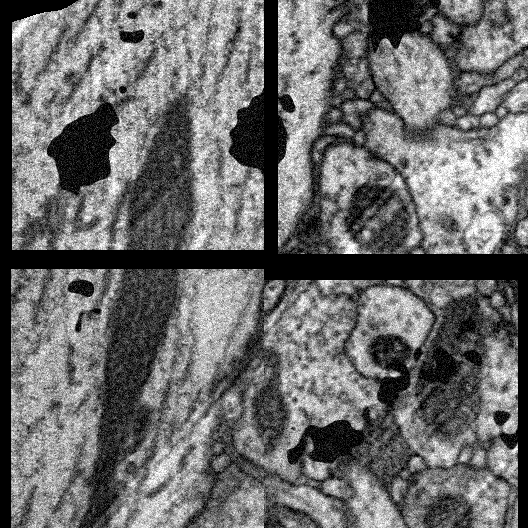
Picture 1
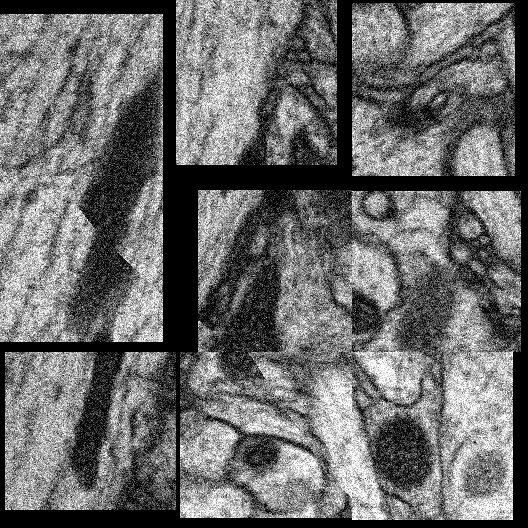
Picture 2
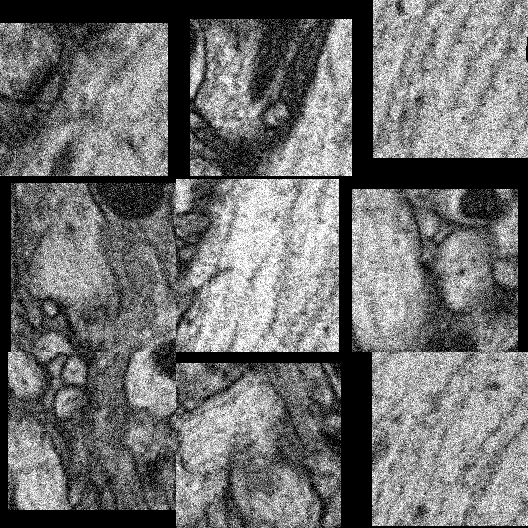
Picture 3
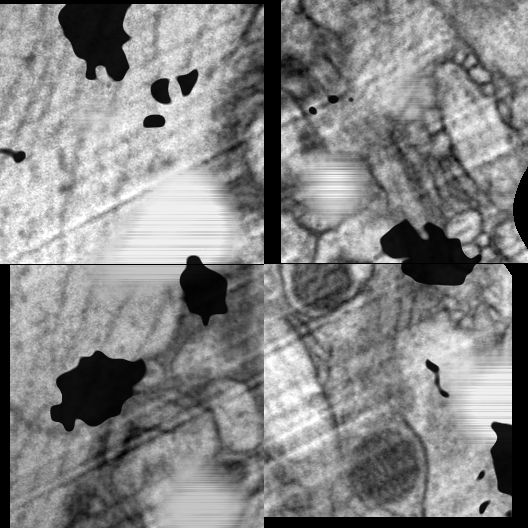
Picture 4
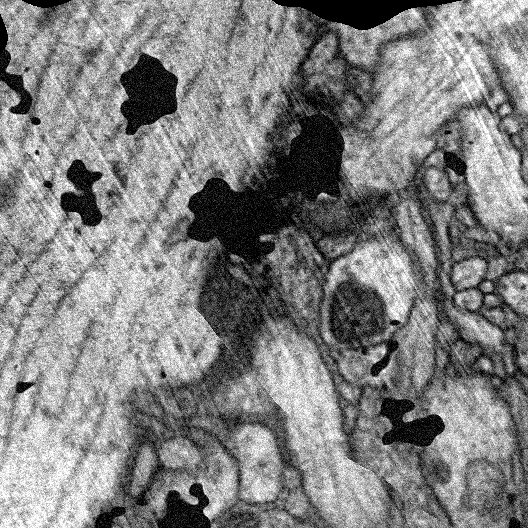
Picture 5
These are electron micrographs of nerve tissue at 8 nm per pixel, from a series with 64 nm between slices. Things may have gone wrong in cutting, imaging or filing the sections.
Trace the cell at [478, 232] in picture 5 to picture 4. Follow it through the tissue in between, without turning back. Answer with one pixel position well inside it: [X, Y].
[507, 203]

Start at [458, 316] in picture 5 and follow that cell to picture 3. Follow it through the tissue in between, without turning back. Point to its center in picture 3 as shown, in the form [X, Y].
[57, 349]

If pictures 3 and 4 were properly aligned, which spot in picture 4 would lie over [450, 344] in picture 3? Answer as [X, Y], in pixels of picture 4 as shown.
[238, 348]

